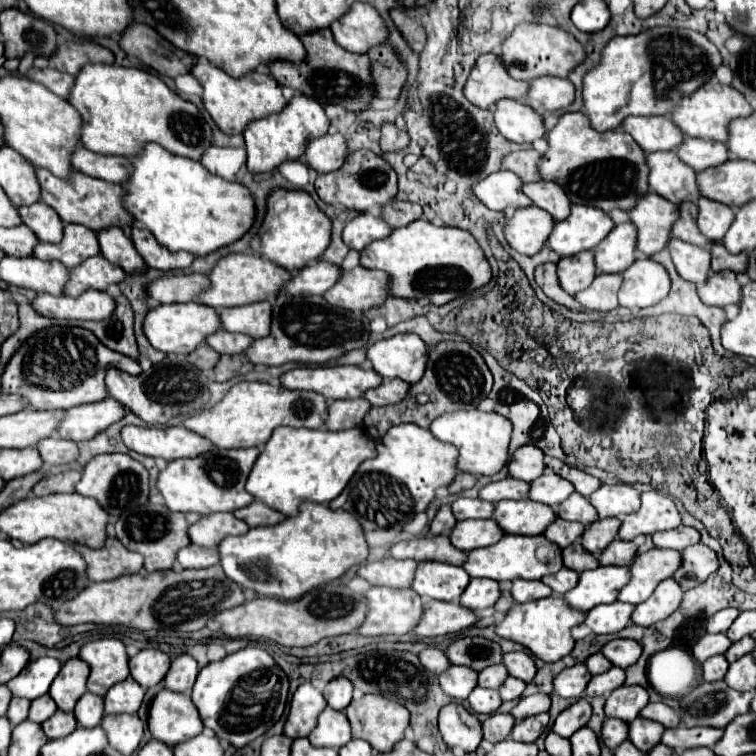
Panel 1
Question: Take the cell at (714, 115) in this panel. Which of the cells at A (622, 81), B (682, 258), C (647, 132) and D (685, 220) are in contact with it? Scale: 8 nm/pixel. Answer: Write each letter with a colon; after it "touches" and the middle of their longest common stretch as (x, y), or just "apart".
A: touches (690, 93)
B: apart
C: touches (677, 126)
D: apart

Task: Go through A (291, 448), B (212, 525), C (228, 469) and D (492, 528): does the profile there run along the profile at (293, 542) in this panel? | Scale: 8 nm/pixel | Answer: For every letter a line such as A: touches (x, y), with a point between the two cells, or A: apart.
A: touches (307, 501)
B: touches (233, 535)
C: apart
D: apart

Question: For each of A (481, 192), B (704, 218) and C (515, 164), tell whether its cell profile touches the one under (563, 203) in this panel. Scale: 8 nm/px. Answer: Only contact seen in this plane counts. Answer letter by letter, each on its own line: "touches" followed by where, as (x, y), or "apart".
A: touches (526, 194)
B: apart
C: touches (532, 182)

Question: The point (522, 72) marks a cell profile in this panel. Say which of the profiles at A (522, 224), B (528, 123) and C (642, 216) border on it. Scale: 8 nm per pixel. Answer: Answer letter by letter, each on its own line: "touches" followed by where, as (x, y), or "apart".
A: apart
B: apart
C: apart

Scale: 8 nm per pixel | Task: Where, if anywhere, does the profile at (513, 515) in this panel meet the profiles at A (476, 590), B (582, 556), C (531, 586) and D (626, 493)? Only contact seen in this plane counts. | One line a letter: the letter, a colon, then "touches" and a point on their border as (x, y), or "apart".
A: apart
B: apart
C: apart
D: apart

